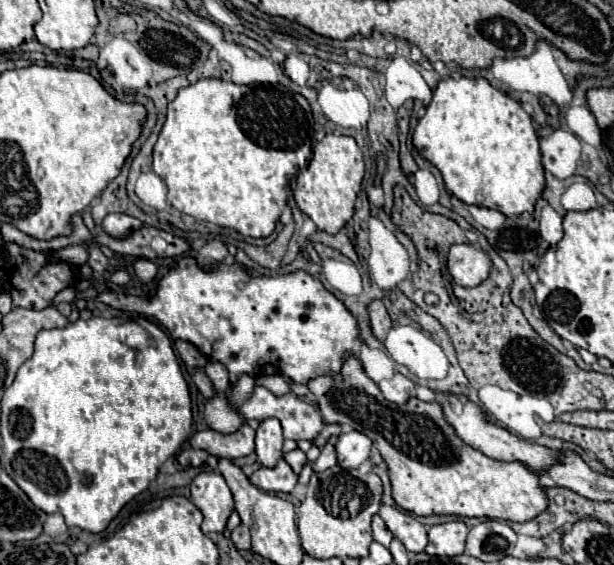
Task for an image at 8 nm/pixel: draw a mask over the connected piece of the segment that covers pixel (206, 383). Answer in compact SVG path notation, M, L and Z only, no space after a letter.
M196 370L190 374L192 376L192 382L198 386L198 390L204 394L204 398L210 398L214 394L214 388L210 384L210 378L204 374L204 370Z

